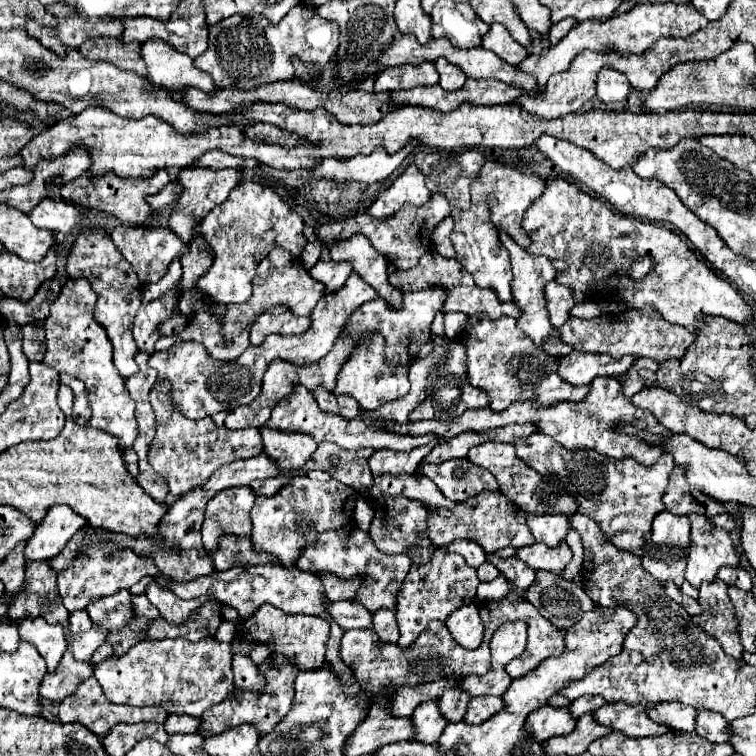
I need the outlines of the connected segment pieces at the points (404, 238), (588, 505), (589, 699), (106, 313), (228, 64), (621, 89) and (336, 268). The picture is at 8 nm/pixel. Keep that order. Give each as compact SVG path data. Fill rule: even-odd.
M439 192L431 194L431 198L421 206L421 208L413 208L411 204L407 204L401 212L389 216L389 220L373 220L367 210L359 210L355 216L343 220L343 222L331 222L331 224L323 224L316 230L316 235L321 239L325 246L329 246L333 240L339 238L349 238L353 234L365 234L367 238L371 238L371 244L377 252L381 252L383 256L393 254L395 266L399 270L409 270L413 266L417 266L419 258L429 250L431 244L431 232L433 228L445 220L447 216L451 216L451 204L449 200L445 200L445 196L441 196Z
M541 432L523 438L515 448L517 456L537 472L555 470L559 476L569 476L571 492L579 502L579 512L585 512L589 518L597 520L605 536L609 536L611 544L625 552L643 552L643 544L647 544L647 540L651 538L651 522L657 512L665 508L661 498L665 494L669 474L675 466L673 456L665 452L653 466L645 468L633 458L613 460L583 450L569 452L567 448L561 448L561 444L557 444L551 436L545 436Z
M581 696L581 698L573 700L569 708L571 708L573 718L579 718L581 714L585 714L585 712L589 712L589 710L597 710L597 708L601 708L603 704L607 704L607 700L601 698L601 696Z
M83 228L77 234L67 258L67 274L69 278L89 280L91 288L97 292L95 320L105 328L113 344L113 362L123 378L135 374L139 366L133 360L133 356L137 354L137 344L133 340L131 326L135 312L141 306L143 288L141 284L137 284L137 276L133 276L133 268L129 268L129 262L117 252L115 244L111 242L109 234L103 228Z
M297 4L279 24L271 24L267 20L267 28L263 28L259 16L233 14L215 26L209 26L207 30L209 48L193 62L197 68L213 76L217 88L235 86L241 90L251 90L277 80L293 80L293 56L297 56L309 68L323 68L339 48L337 24L321 18L317 10L305 4Z
M603 68L597 76L597 98L603 102L619 102L625 100L631 92L629 80L613 68Z
M317 262L311 270L309 270L309 274L315 278L315 280L321 280L325 286L327 286L327 294L331 294L331 292L337 292L343 284L345 284L345 280L349 278L349 274L351 274L351 264L349 262Z

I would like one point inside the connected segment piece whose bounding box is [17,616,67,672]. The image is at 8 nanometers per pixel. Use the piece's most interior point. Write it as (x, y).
(49, 639)

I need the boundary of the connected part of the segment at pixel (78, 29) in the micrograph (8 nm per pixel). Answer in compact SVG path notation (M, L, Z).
M65 2L49 4L47 12L57 18L57 26L49 30L49 38L43 38L47 40L43 44L61 56L65 54L67 46L79 48L87 38L97 38L97 36L119 38L123 32L121 20L107 20L95 26L93 22L79 18L77 8L69 8L69 4Z

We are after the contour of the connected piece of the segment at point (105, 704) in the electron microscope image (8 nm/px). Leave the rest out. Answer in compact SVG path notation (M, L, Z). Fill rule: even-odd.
M95 676L83 680L79 684L79 688L75 690L75 694L71 694L69 698L65 698L61 704L59 704L59 722L61 724L73 724L73 722L79 722L83 724L85 728L89 728L95 736L103 738L115 724L119 722L125 722L125 724L137 724L137 722L157 722L157 724L163 724L167 720L167 712L159 706L147 706L147 708L135 708L135 706L117 706L117 704L111 704L109 700L105 700L105 694L101 692L101 686L97 684Z

